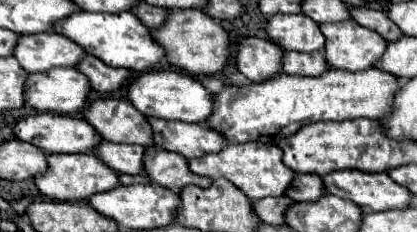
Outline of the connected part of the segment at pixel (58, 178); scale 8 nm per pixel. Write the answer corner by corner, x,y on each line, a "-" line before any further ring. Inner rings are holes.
48,155
50,171
36,177
36,187
50,199
56,201
86,201
96,193
110,191
118,187
120,179
114,169
110,169
98,155

